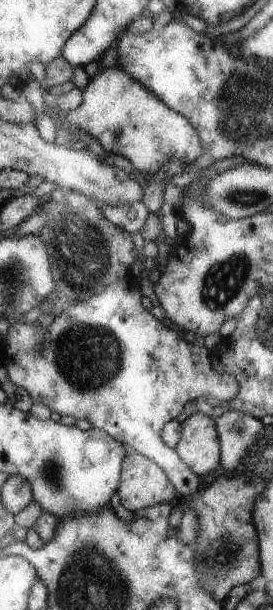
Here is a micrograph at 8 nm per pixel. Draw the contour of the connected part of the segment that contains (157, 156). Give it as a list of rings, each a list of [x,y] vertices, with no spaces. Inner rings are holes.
[[[113,65],[107,69],[98,69],[82,89],[81,102],[75,109],[67,112],[65,119],[81,131],[90,134],[102,147],[104,154],[125,157],[136,174],[149,173],[154,175],[169,161],[169,157],[177,157],[191,163],[201,155],[201,141],[186,117],[166,106],[160,99],[149,93],[144,86],[133,81],[121,67]]]

